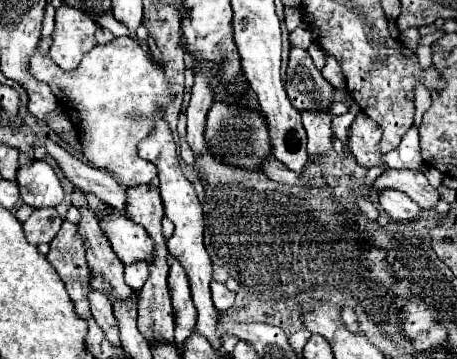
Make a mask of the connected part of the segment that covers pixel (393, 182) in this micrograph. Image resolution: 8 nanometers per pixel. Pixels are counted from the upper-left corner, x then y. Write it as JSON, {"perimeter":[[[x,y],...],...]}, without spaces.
{"perimeter":[[[387,169],[383,175],[379,175],[373,185],[373,189],[399,189],[407,193],[419,207],[423,209],[435,209],[439,203],[439,193],[433,189],[427,181],[427,177],[421,171],[415,169]]]}

